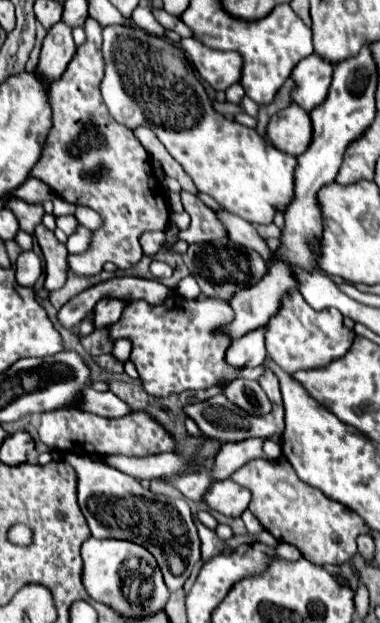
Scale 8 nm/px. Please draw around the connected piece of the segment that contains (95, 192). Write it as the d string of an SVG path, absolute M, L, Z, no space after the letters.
M92 17L84 23L86 31L86 43L78 47L76 57L70 61L64 75L56 81L52 81L50 87L50 105L54 113L54 125L48 133L44 151L40 161L32 167L30 177L40 179L46 183L54 195L60 199L72 203L72 205L86 205L100 213L102 225L92 231L92 241L88 251L80 255L70 255L68 265L74 275L96 275L102 271L102 265L106 261L112 261L114 265L120 265L118 269L130 269L140 261L140 235L144 231L166 231L168 227L168 205L164 199L164 189L160 187L154 171L152 161L146 149L136 141L134 133L116 123L112 115L108 113L108 107L104 105L104 99L100 95L100 81L104 77L104 57L102 57L102 27Z

